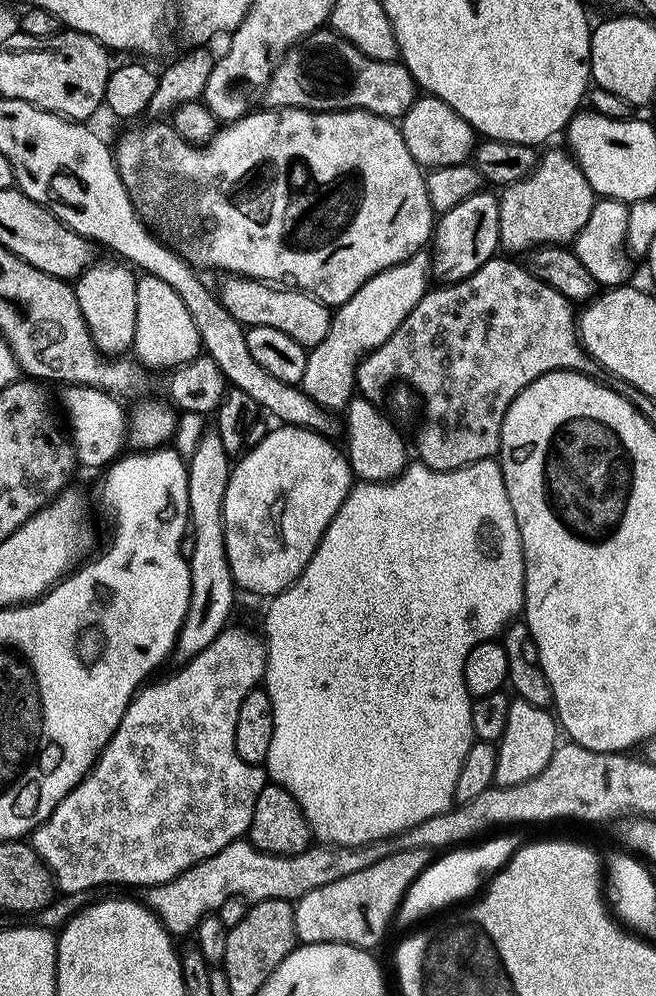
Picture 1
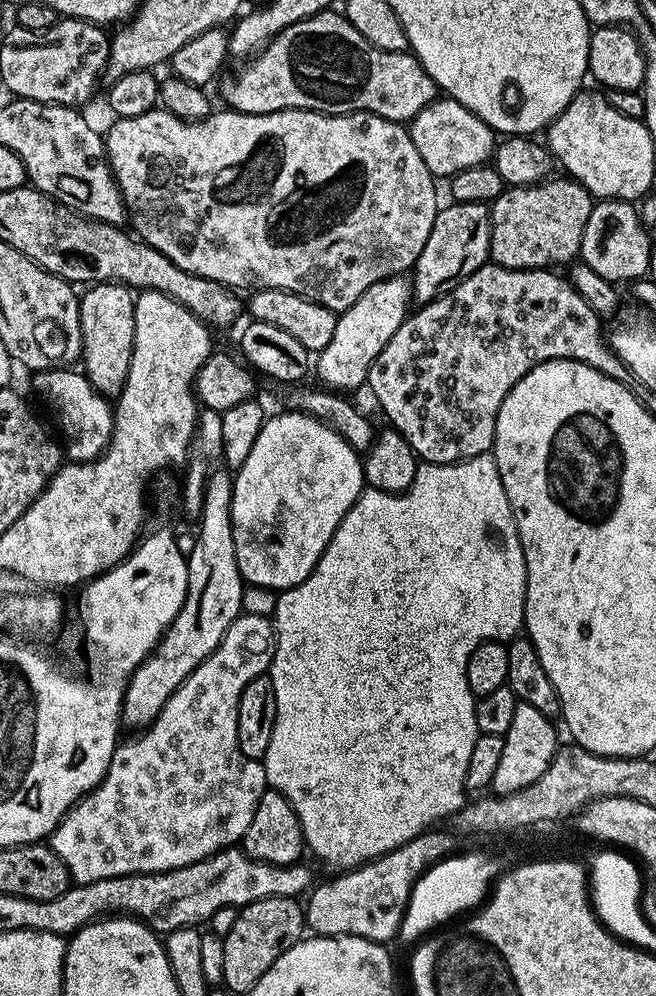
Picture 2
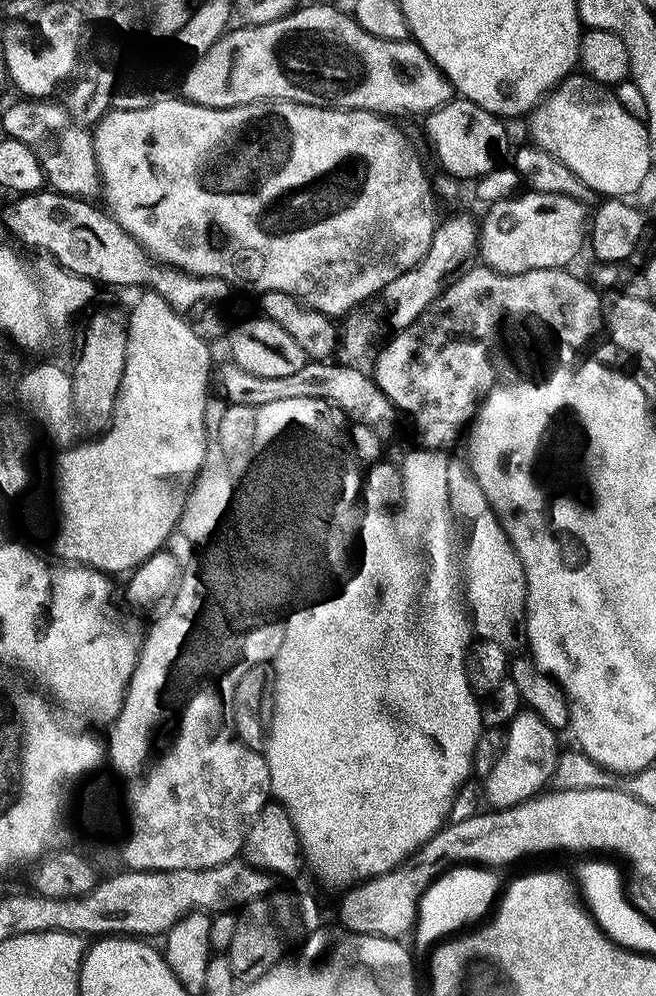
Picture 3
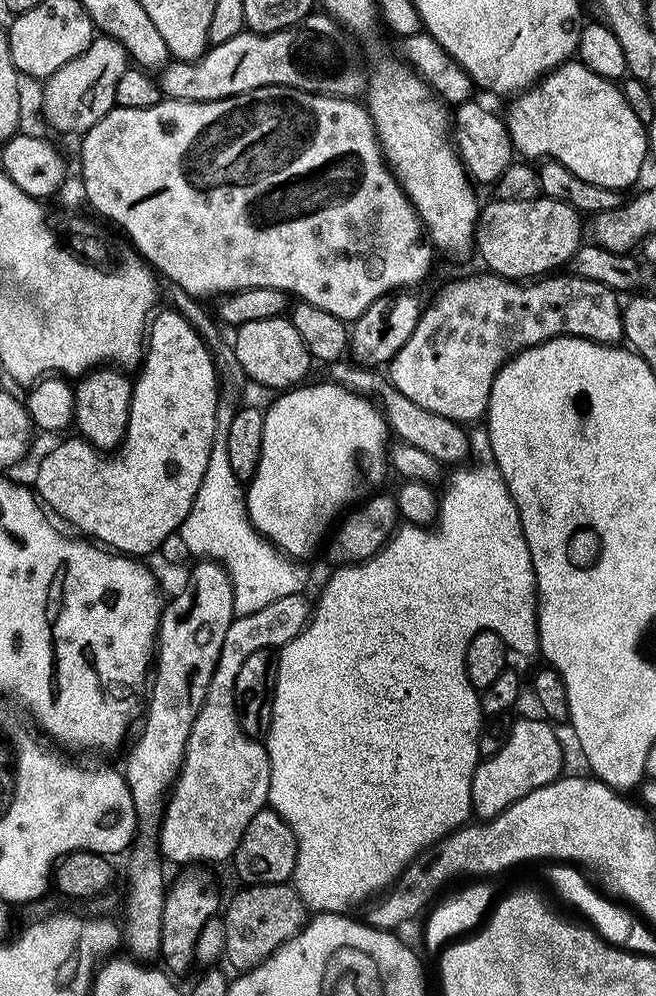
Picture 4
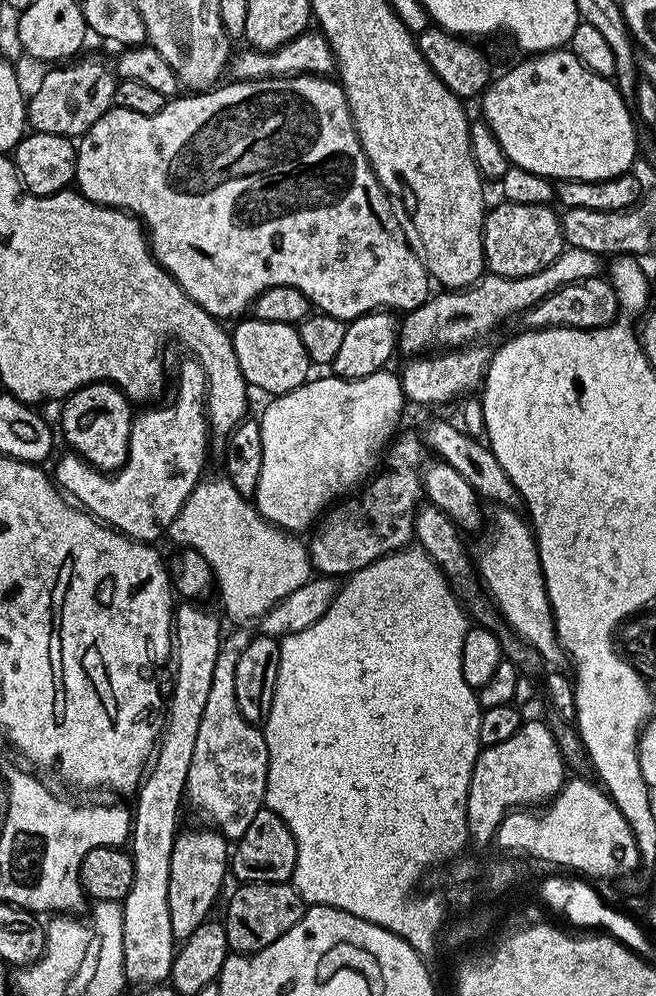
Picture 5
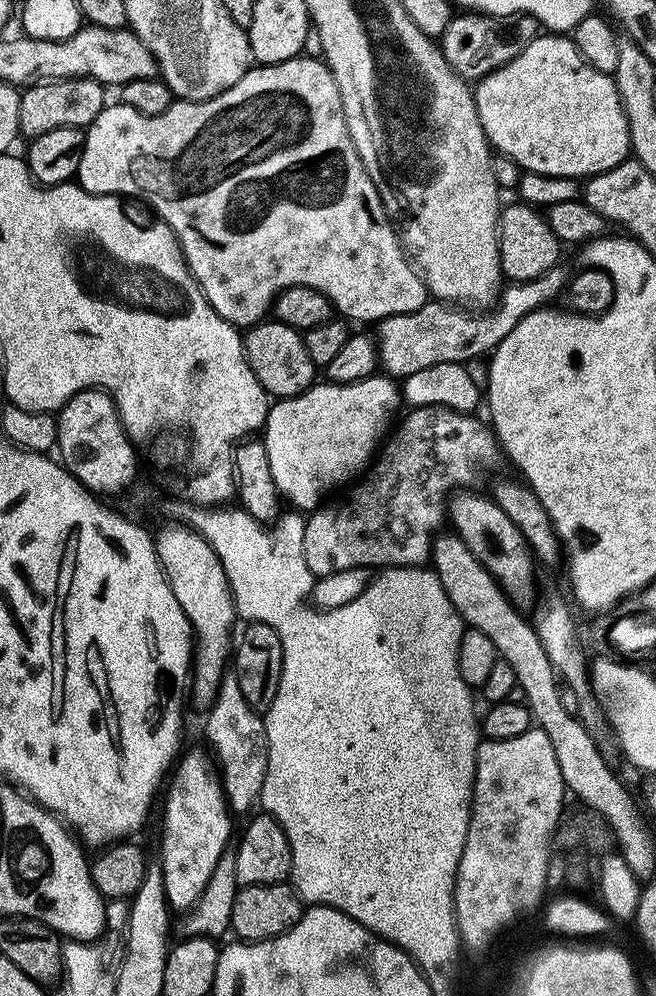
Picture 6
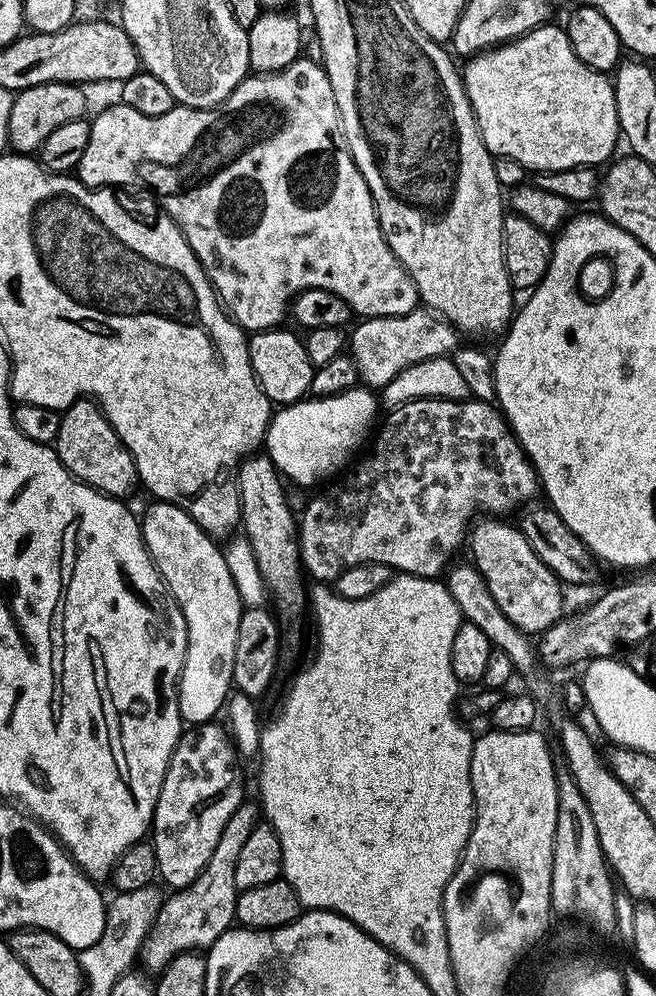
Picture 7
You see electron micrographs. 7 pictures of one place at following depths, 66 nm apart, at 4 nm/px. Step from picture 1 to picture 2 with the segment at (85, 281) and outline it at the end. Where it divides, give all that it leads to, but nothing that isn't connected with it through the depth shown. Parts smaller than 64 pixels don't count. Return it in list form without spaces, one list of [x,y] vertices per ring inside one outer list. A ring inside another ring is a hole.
[[[101,282],[80,296],[80,329],[84,335],[82,372],[93,387],[105,398],[119,397],[132,361],[134,346],[134,306],[136,296],[127,284]]]

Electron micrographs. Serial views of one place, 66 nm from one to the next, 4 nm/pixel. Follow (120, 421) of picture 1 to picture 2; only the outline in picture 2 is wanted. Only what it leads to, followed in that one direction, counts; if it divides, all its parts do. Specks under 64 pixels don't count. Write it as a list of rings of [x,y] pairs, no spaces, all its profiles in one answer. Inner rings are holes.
[[[49,368],[33,373],[32,386],[37,394],[49,404],[56,415],[61,416],[60,426],[71,441],[65,443],[64,452],[71,463],[95,460],[103,455],[112,437],[114,410],[111,403],[103,397],[88,377],[74,368]]]

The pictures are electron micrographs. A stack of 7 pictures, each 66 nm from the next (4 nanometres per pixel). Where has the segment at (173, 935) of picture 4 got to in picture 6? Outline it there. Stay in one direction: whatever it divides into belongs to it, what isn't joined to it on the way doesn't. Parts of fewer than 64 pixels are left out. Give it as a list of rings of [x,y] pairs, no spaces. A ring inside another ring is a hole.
[[[201,748],[185,751],[175,761],[170,776],[172,785],[168,788],[168,805],[164,808],[158,865],[164,875],[165,898],[172,910],[187,910],[198,902],[202,890],[206,890],[206,882],[210,882],[210,874],[214,874],[214,866],[218,866],[218,858],[229,849],[228,839],[232,836],[234,816],[224,794],[224,783],[220,781],[219,767]]]

